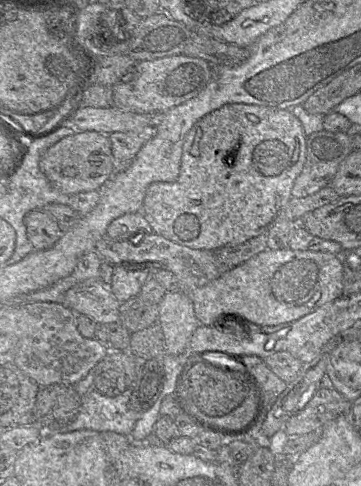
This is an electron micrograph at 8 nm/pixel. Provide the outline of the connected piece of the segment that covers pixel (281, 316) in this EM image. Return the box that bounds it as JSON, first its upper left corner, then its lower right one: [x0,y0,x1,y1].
[188,248,343,327]

